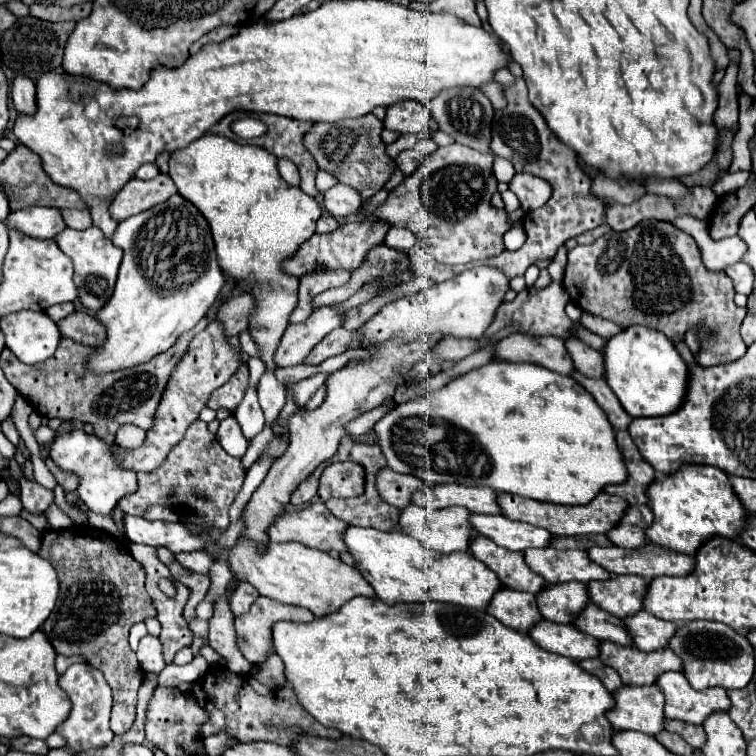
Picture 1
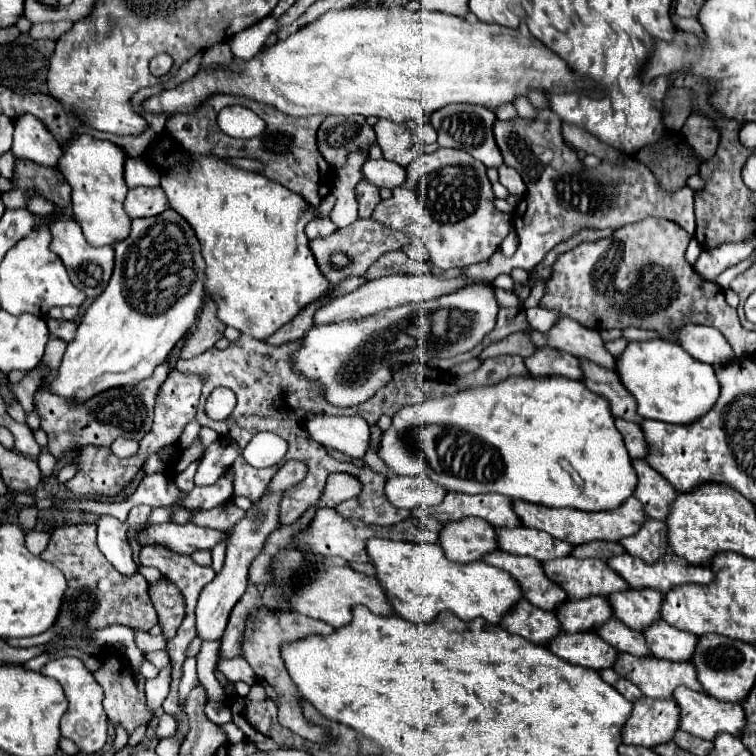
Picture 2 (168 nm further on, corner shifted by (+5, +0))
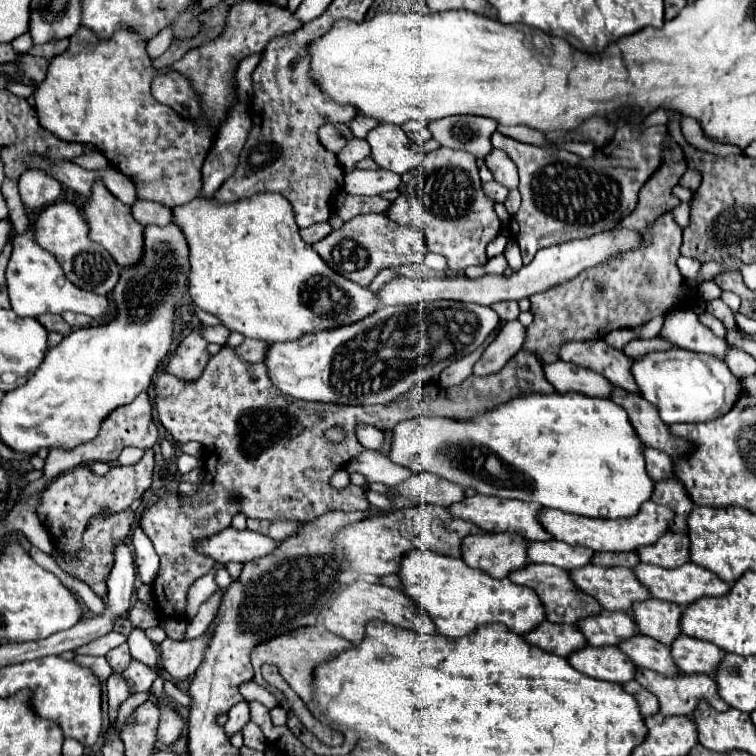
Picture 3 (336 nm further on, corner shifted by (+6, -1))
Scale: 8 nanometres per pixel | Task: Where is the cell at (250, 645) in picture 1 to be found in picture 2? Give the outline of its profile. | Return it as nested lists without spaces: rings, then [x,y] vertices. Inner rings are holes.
[[[260,609],[256,613],[256,623],[254,623],[254,629],[248,633],[244,645],[242,645],[242,653],[244,653],[244,659],[248,661],[248,665],[254,669],[256,677],[258,677],[258,683],[266,689],[266,695],[276,701],[278,705],[278,719],[280,723],[294,731],[296,735],[300,735],[302,739],[306,741],[320,741],[320,743],[326,743],[330,741],[330,735],[326,733],[324,727],[316,725],[316,723],[310,723],[304,715],[302,715],[302,707],[300,707],[300,701],[302,701],[302,695],[298,693],[296,685],[292,683],[288,671],[286,671],[286,665],[284,665],[284,659],[280,655],[280,649],[282,645],[286,643],[292,643],[292,641],[298,641],[298,639],[304,639],[308,635],[330,635],[334,633],[336,629],[322,623],[322,621],[316,621],[316,619],[310,619],[306,615],[300,615],[296,611],[288,611],[288,613],[270,613],[266,609]]]

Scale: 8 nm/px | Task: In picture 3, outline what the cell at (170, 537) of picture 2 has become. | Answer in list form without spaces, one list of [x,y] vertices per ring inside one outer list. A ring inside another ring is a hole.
[[[229,526],[209,538],[197,540],[195,548],[217,562],[249,562],[273,552],[277,544],[263,534]]]

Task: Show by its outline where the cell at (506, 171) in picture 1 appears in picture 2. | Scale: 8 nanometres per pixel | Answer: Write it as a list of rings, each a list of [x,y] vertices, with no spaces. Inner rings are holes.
[[[448,105],[446,109],[440,109],[432,115],[432,127],[438,133],[438,145],[440,147],[452,147],[452,149],[464,149],[474,159],[482,161],[486,167],[498,167],[502,165],[500,149],[494,141],[492,125],[496,121],[496,113],[490,109],[482,109],[480,105]]]

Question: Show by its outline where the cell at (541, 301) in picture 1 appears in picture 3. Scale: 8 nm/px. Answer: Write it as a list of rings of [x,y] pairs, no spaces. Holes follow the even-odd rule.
[[[589,340],[589,342],[565,342],[559,348],[559,358],[565,362],[573,362],[577,366],[589,368],[605,376],[613,386],[619,386],[627,392],[639,392],[633,376],[631,376],[631,358],[627,358],[621,350],[611,348],[605,340]]]

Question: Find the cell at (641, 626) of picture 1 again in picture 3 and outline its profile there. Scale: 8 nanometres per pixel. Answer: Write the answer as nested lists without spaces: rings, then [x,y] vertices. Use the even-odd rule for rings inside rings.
[[[681,634],[671,644],[671,656],[681,672],[713,674],[725,652],[719,646],[713,646],[709,642],[697,642],[697,638]]]

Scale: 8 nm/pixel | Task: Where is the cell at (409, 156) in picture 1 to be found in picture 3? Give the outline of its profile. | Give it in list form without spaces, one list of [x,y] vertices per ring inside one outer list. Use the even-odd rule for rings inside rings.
[[[379,124],[369,132],[369,146],[373,160],[387,170],[405,174],[407,170],[421,164],[425,156],[421,150],[409,150],[407,134],[395,124]]]

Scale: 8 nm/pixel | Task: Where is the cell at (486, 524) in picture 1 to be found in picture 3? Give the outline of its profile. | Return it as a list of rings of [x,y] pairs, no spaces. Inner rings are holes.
[[[561,540],[529,542],[529,562],[553,564],[563,570],[573,570],[589,564],[593,550],[585,546],[569,546]]]

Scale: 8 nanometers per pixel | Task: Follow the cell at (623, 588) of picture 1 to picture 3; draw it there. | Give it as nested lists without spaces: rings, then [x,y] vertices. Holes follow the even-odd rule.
[[[655,598],[633,602],[631,616],[639,628],[641,634],[655,638],[657,642],[671,644],[679,634],[679,618],[681,618],[681,606],[671,602],[661,602]]]

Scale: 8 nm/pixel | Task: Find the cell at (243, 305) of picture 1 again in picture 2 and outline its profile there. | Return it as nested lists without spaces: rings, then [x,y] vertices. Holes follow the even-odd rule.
[[[206,301],[202,305],[202,311],[200,311],[200,317],[198,317],[194,333],[188,337],[188,341],[184,343],[184,347],[180,351],[180,359],[194,359],[194,357],[202,355],[206,349],[214,347],[214,343],[222,335],[224,335],[224,325],[216,317],[214,303]]]

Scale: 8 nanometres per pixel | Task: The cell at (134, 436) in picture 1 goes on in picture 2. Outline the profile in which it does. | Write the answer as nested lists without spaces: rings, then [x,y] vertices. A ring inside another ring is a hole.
[[[118,439],[110,449],[114,451],[114,455],[126,459],[126,457],[132,457],[138,451],[138,443],[130,441],[130,439]]]

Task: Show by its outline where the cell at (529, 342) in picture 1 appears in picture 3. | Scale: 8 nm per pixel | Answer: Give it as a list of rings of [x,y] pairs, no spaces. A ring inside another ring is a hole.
[[[563,360],[545,364],[543,372],[557,392],[581,392],[593,398],[609,398],[613,388],[613,384],[601,374]]]

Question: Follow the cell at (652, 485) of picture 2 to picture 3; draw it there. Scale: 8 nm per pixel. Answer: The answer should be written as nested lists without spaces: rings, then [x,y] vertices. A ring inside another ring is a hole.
[[[665,478],[661,482],[655,482],[651,500],[661,504],[661,506],[669,506],[675,512],[675,518],[669,522],[671,532],[687,532],[685,530],[685,526],[687,526],[685,518],[693,510],[693,502],[687,496],[687,492],[679,480],[673,480],[673,478],[667,480]]]

